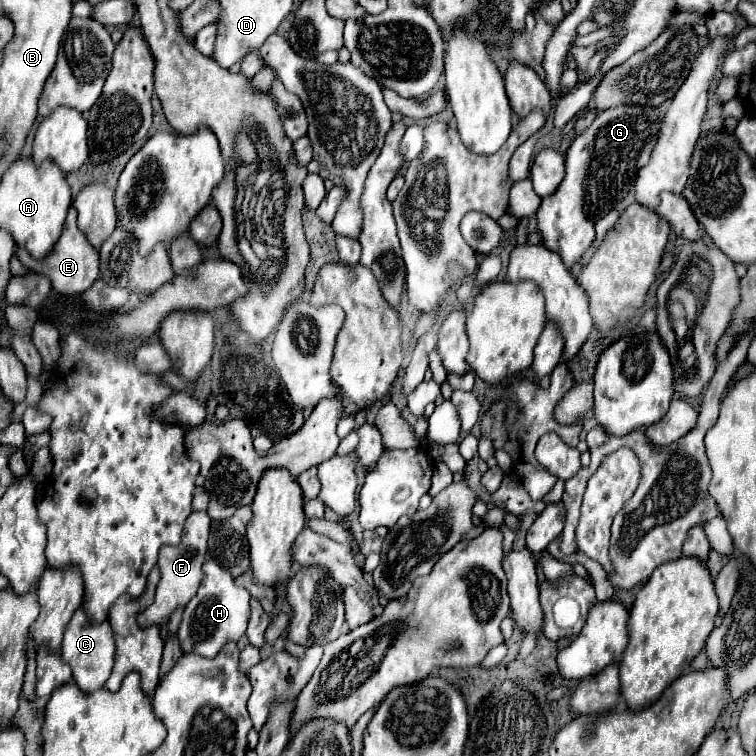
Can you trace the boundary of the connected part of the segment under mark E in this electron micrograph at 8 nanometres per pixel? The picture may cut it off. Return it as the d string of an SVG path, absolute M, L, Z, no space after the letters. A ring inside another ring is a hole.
M71 206L69 208L69 214L67 214L67 222L65 222L65 228L63 228L63 234L59 238L59 242L55 244L53 252L45 258L45 260L35 260L27 250L23 248L17 248L15 252L21 262L31 270L31 272L37 272L37 274L43 274L51 280L53 284L53 290L57 290L59 294L81 294L85 292L99 276L99 252L87 242L85 234L79 230L77 226L77 210Z

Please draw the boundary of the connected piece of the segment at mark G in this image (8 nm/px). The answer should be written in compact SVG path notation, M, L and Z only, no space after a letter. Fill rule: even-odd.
M615 106L615 108L599 112L595 122L571 142L571 148L567 150L567 156L565 156L567 174L565 174L563 182L559 184L559 188L551 196L543 198L543 202L537 210L537 230L541 234L543 246L557 252L563 258L567 268L573 268L581 260L585 250L593 244L595 222L601 216L605 216L619 200L623 200L627 190L635 184L639 168L643 168L643 164L647 164L651 150L653 150L653 144L657 142L659 122L661 122L661 118L657 116L655 108Z

